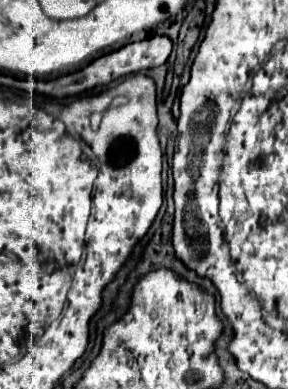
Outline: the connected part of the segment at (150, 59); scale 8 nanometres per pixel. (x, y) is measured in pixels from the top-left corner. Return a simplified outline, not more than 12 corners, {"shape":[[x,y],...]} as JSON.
{"shape":[[168,36],[132,42],[96,58],[36,92],[52,98],[80,94],[120,76],[162,66]]}

